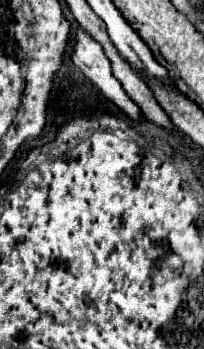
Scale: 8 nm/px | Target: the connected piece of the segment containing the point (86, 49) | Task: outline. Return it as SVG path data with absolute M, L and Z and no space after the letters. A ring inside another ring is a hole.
M78 29L74 37L74 51L72 51L72 63L116 105L120 107L128 117L138 121L142 117L138 105L126 95L120 81L112 75L112 65L104 57L104 49L84 31Z

